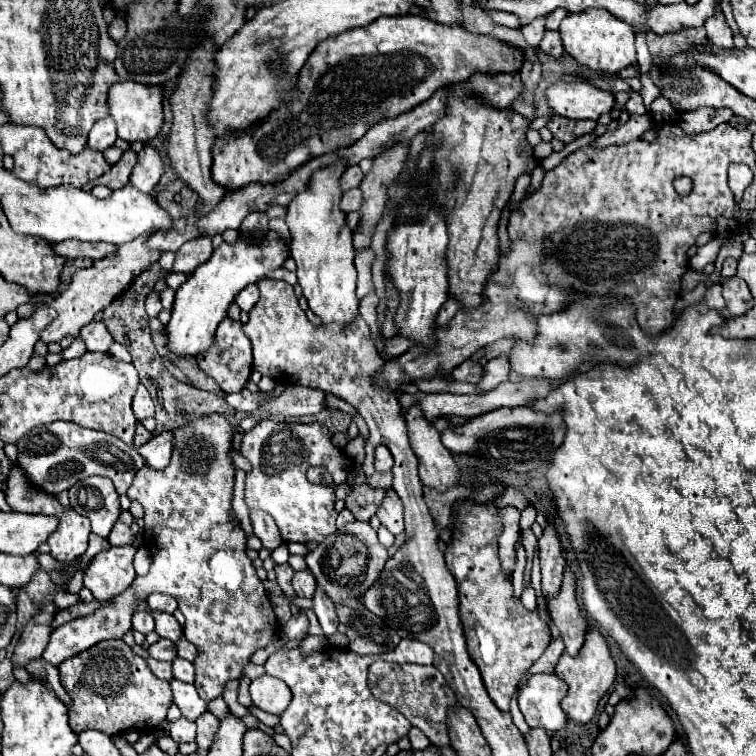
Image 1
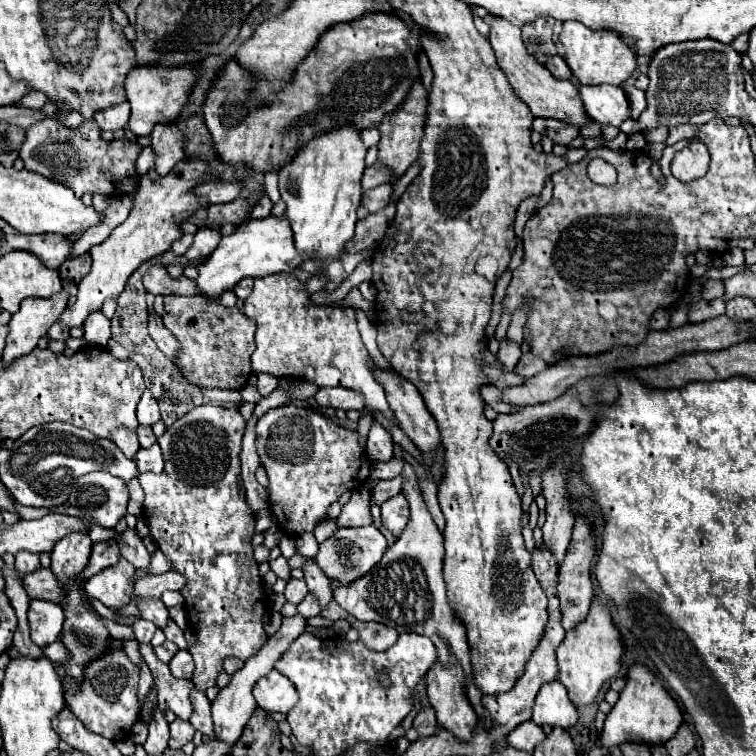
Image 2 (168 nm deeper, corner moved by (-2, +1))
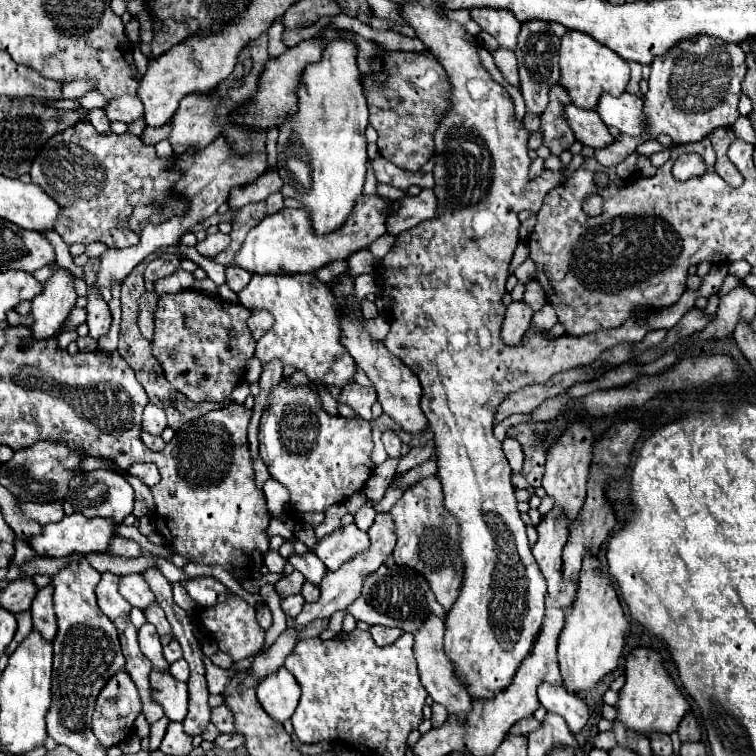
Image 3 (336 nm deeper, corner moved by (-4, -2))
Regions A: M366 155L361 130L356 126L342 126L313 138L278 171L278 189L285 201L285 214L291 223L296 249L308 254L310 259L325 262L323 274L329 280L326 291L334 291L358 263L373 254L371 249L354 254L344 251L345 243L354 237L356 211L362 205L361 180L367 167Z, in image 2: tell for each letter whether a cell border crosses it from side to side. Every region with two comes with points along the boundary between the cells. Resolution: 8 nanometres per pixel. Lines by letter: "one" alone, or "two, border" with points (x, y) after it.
A: one

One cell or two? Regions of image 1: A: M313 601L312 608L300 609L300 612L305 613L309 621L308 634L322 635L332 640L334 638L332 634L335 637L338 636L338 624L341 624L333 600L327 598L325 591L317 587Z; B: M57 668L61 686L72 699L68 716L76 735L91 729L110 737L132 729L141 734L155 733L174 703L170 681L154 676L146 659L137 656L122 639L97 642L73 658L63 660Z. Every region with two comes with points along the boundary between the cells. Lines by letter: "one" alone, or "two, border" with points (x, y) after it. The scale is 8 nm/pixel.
A: two, border (313, 608), (318, 622), (322, 635)
B: one

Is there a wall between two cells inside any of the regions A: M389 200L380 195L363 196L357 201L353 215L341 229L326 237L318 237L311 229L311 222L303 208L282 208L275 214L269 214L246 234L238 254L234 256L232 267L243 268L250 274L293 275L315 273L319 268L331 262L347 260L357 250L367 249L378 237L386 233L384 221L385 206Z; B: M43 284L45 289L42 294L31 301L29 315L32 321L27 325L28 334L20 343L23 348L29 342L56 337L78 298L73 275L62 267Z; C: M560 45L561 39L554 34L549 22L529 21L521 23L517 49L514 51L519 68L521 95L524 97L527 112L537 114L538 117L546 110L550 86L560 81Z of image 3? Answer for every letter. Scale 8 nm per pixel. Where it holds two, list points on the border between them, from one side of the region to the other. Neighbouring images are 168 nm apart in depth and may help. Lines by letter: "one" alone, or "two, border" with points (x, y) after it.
A: one
B: one
C: one

